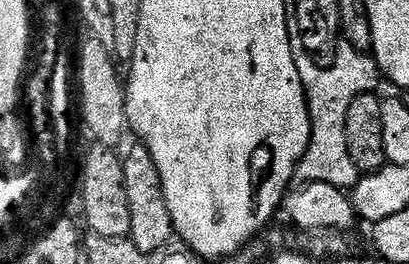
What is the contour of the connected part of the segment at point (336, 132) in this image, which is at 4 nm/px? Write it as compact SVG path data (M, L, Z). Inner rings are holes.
M296 36L293 39L293 54L299 67L299 79L303 79L311 115L311 143L297 164L296 180L307 185L331 183L331 187L352 190L359 180L359 174L355 163L351 163L351 151L347 151L347 111L351 111L351 103L355 103L359 95L374 92L378 88L376 85L383 81L383 74L376 67L337 70L333 70L333 67L318 67L303 47L303 39Z

